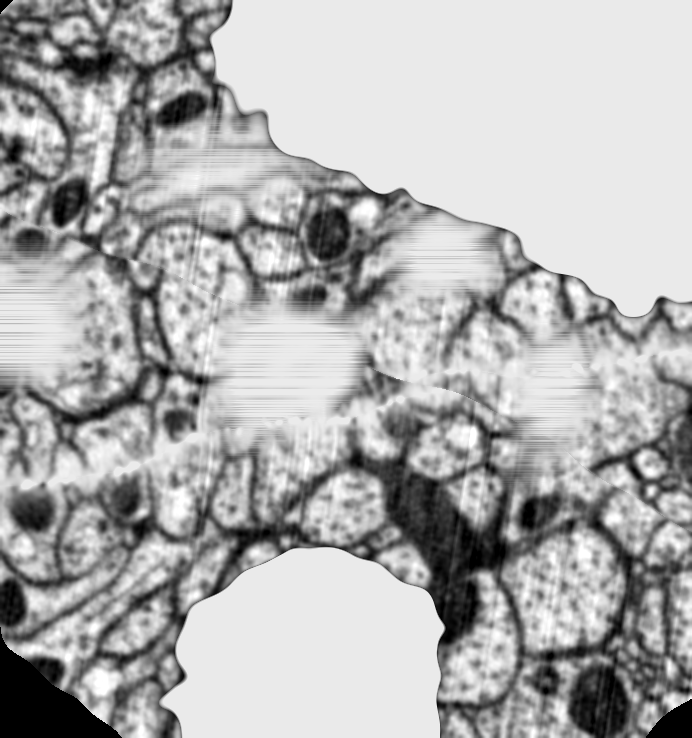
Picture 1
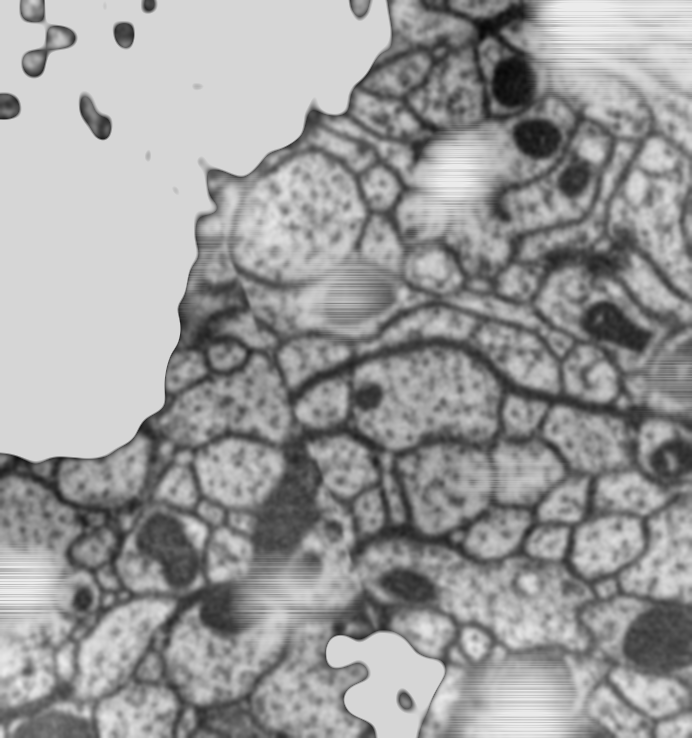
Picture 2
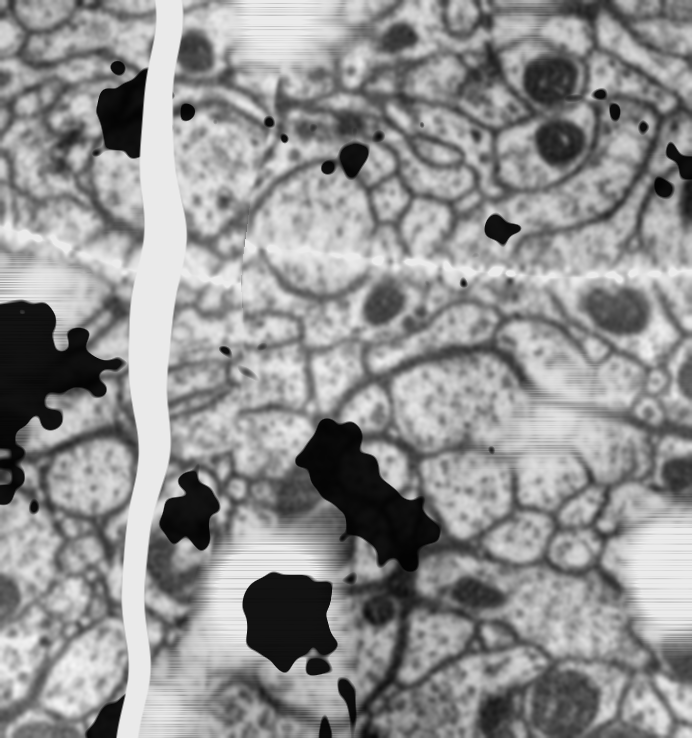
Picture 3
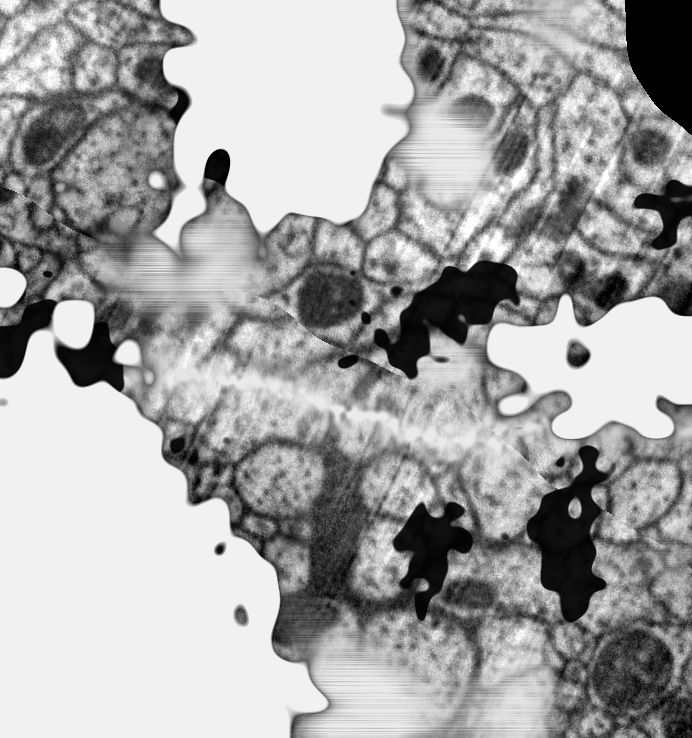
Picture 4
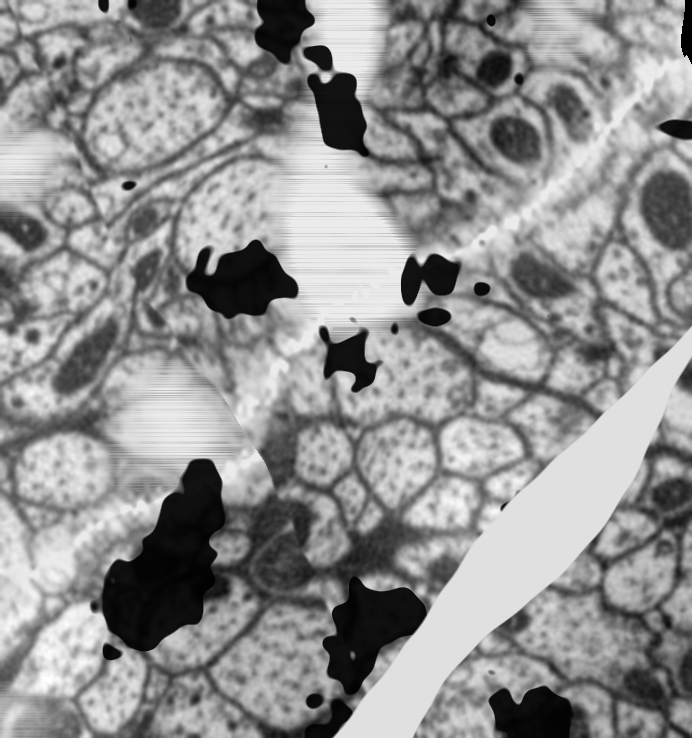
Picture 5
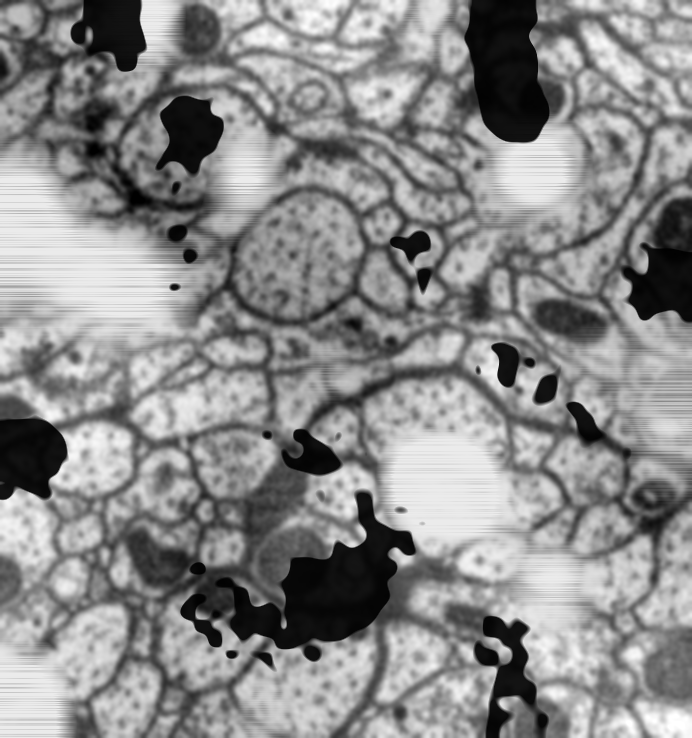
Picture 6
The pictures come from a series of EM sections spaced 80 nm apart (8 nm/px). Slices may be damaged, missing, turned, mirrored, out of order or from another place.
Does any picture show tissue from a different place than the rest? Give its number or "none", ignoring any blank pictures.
none

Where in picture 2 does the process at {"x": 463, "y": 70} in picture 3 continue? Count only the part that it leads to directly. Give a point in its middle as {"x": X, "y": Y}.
{"x": 400, "y": 78}

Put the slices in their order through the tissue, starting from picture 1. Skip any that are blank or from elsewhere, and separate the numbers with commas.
1, 4, 2, 3, 6, 5

